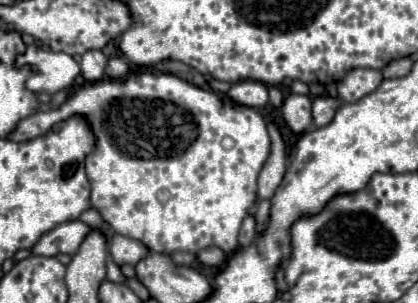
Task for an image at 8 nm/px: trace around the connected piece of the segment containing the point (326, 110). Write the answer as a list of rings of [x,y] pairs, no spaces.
[[[317,96],[313,100],[313,120],[315,126],[325,126],[333,120],[335,112],[343,106],[343,100],[331,98],[331,96]]]

